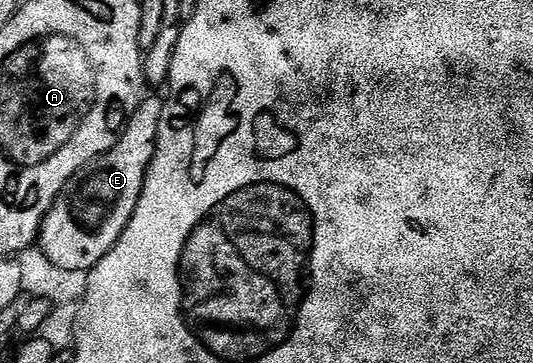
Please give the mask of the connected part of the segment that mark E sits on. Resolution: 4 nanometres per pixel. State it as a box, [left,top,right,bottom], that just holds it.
[38,95,164,272]

